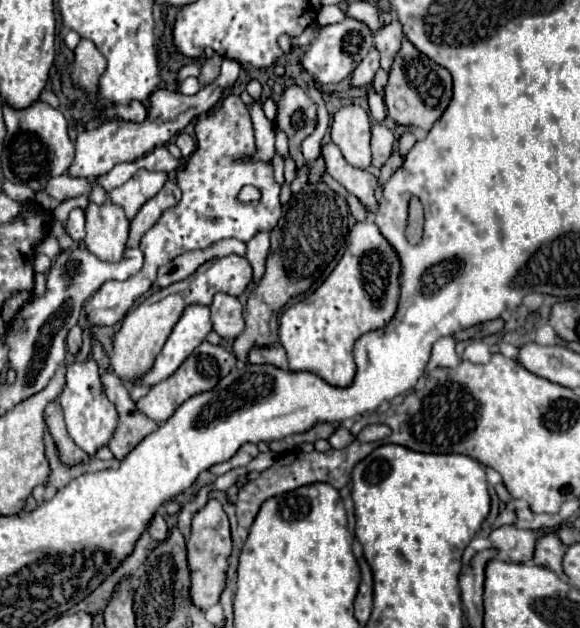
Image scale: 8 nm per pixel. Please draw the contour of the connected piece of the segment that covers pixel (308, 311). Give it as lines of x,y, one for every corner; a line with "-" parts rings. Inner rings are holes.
367,220
357,222
349,232
349,246
335,266
335,270
327,276
327,280
307,298
299,300
297,304
289,306
281,320
279,320
279,344
283,344
289,360
289,370
309,370
321,376
331,386
349,386
355,376
355,362
353,362
353,344
355,340
369,332
383,328
393,314
397,312
399,302
399,260
389,242
381,236
379,228

